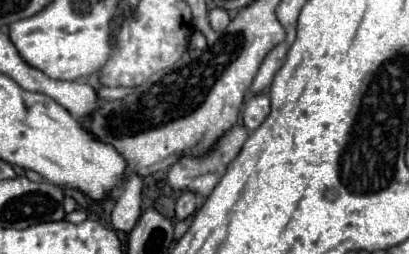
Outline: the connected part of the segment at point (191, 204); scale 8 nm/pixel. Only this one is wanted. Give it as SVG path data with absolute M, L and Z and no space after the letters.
M184 192L178 200L176 200L176 218L178 220L186 220L188 216L194 214L194 210L200 206L200 198L194 192Z

